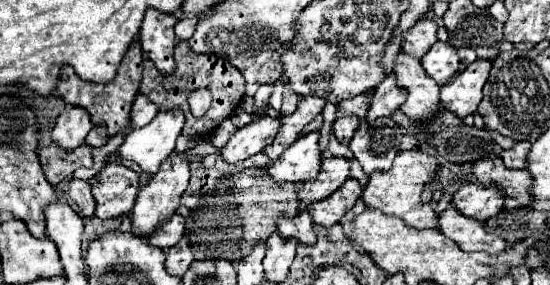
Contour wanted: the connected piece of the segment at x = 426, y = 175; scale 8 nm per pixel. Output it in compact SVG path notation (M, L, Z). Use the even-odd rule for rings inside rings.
M400 151L396 155L390 171L370 175L368 185L364 189L364 195L362 195L362 201L366 203L366 207L400 217L404 221L404 225L408 225L408 227L416 227L416 229L438 227L436 209L430 203L424 203L420 199L424 187L434 181L438 169L440 169L440 161L432 155L426 155L422 151Z

